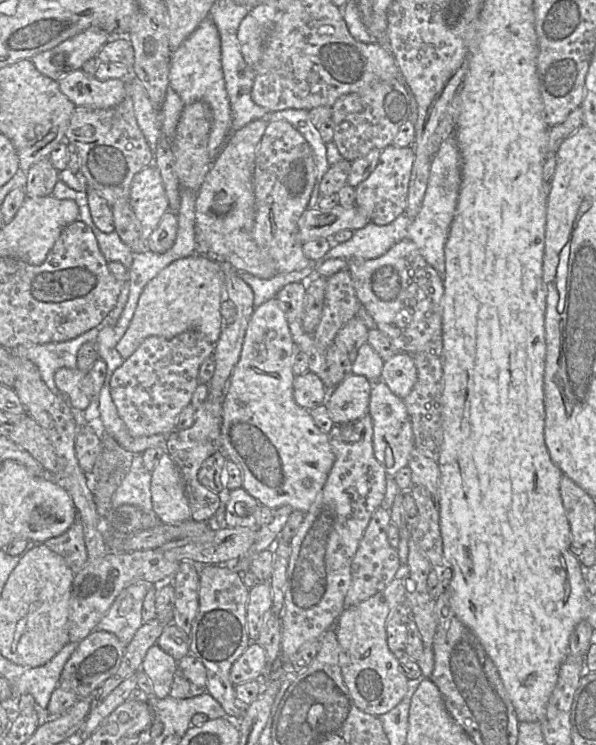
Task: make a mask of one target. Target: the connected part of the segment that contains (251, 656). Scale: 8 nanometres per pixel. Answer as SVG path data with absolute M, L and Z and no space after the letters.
M251 642L243 654L234 662L230 671L230 680L238 685L251 680L261 680L266 670L265 649Z

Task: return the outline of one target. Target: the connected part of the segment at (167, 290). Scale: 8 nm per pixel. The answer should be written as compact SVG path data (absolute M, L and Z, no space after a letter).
M200 253L173 261L143 289L116 349L126 359L150 336L173 338L187 331L197 331L215 344L225 322L220 312L223 288L226 287L221 261Z

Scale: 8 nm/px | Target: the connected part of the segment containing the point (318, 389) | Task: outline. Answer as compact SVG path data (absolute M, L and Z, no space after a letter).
M308 371L294 380L294 400L308 411L325 404L329 390L315 373Z

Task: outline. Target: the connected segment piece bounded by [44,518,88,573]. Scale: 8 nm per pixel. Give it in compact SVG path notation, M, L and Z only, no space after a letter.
M79 518L65 533L48 539L44 544L62 556L73 573L79 572L88 561L83 524Z

